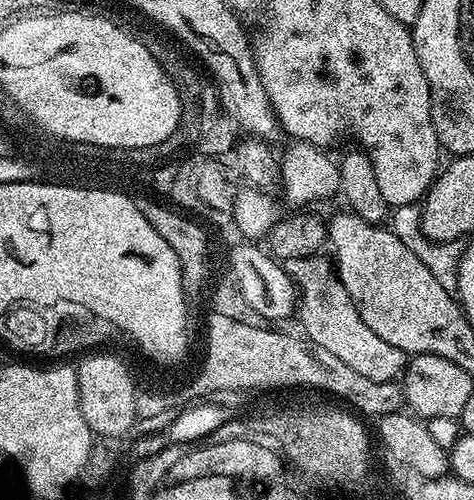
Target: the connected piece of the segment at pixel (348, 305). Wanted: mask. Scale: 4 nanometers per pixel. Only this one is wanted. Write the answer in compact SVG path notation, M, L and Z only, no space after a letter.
M321 256L307 258L285 258L284 270L296 283L298 291L298 319L304 325L303 337L313 346L330 352L330 356L338 356L342 364L354 368L361 376L379 382L395 382L404 373L406 356L394 344L386 344L382 336L374 336L370 328L358 316L346 288L342 284L336 267Z

